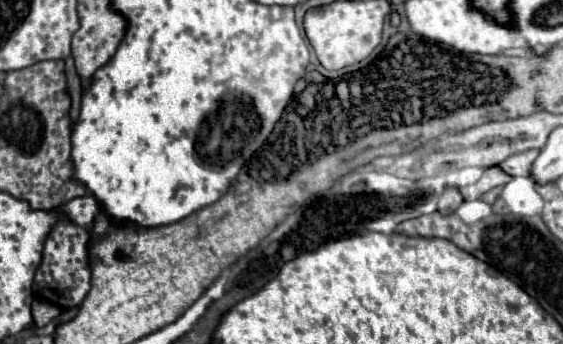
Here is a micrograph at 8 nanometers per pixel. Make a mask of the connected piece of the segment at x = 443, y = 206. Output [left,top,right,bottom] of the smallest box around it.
[438,188,464,216]

